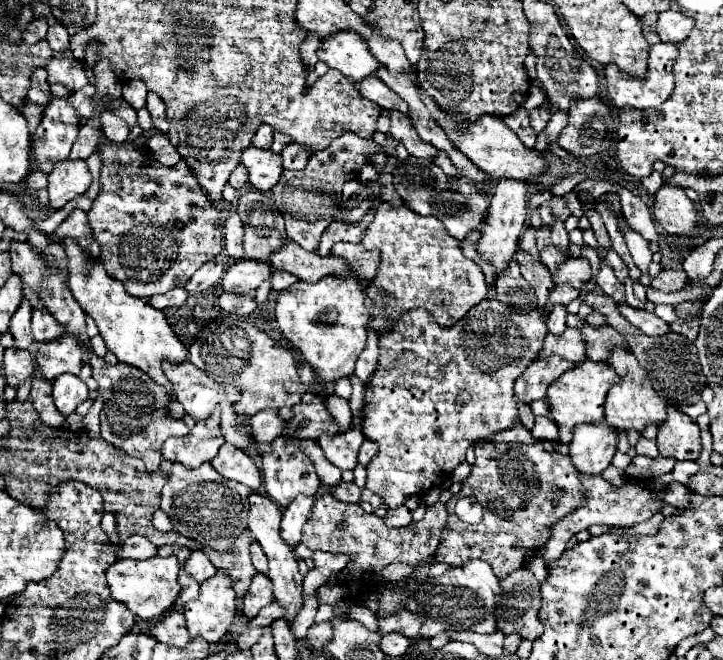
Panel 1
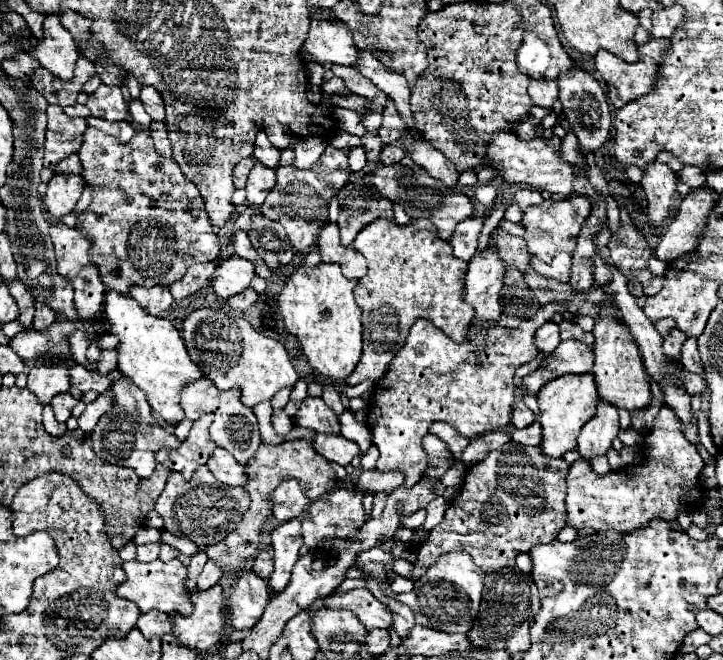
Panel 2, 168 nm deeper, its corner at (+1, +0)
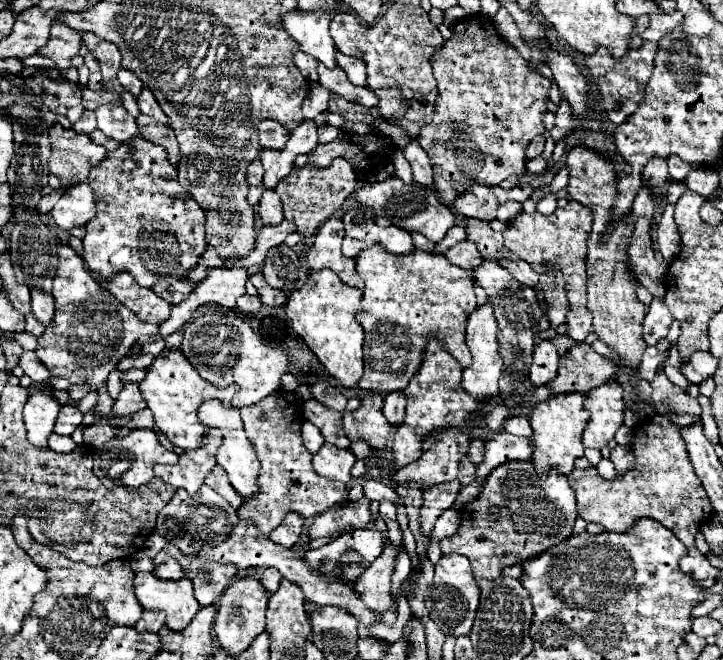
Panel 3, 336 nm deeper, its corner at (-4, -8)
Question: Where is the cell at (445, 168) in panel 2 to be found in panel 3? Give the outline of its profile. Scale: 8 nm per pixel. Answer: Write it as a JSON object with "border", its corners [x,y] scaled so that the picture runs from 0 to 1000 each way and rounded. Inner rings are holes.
{"border":[[[653,282],[650,288],[639,291],[631,297],[628,309],[633,324],[645,330],[661,330],[661,333],[683,333],[686,330],[686,315],[689,303],[686,297],[672,285],[672,282]]]}

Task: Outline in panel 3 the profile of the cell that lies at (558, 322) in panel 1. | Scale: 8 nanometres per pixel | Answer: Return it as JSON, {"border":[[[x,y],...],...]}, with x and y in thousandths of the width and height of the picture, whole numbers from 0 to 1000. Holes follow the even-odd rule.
{"border":[[[747,512],[739,524],[739,548],[733,555],[733,576],[739,585],[750,585],[758,576],[766,576],[772,561],[772,530],[763,515]]]}

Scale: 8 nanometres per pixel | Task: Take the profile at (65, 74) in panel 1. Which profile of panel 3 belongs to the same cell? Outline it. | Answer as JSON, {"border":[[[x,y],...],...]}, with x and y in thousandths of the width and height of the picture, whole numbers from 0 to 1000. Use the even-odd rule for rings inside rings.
{"border":[[[75,33],[69,42],[66,67],[53,79],[55,85],[69,88],[80,106],[94,106],[100,100],[100,88],[108,82],[113,70],[113,52],[94,42],[86,33]]]}

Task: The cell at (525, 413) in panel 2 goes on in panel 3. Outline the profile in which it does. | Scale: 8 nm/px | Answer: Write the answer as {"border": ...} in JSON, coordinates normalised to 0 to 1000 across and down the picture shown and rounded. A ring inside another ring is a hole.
{"border":[[[719,627],[719,630],[708,630],[700,636],[697,642],[697,652],[703,658],[714,658],[714,661],[725,661],[725,664],[733,664],[736,661],[736,645],[733,645],[733,633],[728,627]]]}

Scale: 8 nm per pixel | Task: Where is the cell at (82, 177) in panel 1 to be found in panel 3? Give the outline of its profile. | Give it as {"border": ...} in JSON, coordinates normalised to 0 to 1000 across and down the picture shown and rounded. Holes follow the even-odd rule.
{"border":[[[122,279],[97,282],[72,318],[75,336],[89,348],[122,339],[122,333],[127,333],[127,324],[133,324],[133,309],[127,285]]]}

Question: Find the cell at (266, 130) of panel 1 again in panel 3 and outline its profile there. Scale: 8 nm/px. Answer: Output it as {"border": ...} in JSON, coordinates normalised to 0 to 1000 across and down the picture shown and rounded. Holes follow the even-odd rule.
{"border":[[[365,224],[360,230],[360,245],[365,252],[365,282],[379,285],[393,267],[398,267],[404,261],[407,233],[398,227]]]}

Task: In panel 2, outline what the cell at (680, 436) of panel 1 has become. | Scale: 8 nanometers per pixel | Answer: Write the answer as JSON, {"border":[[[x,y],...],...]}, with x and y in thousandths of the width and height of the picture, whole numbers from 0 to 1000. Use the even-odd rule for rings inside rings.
{"border":[[[914,615],[903,648],[889,664],[889,702],[869,705],[860,712],[842,718],[823,718],[812,697],[798,697],[784,715],[784,794],[795,800],[820,803],[853,803],[876,806],[889,800],[898,788],[914,785],[923,791],[936,788],[939,770],[947,764],[953,773],[972,767],[975,742],[961,739],[967,733],[970,712],[975,700],[970,697],[964,679],[950,670],[942,655],[942,639],[934,633],[928,618]],[[939,700],[939,703],[936,703]],[[869,708],[881,709],[880,718],[870,718]]]}

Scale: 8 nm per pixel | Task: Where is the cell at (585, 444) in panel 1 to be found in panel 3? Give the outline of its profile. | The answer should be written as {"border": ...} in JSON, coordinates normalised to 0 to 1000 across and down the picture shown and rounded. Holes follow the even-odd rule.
{"border":[[[835,582],[811,597],[808,618],[816,624],[816,639],[808,652],[805,670],[811,679],[833,682],[849,664],[852,652],[860,645],[863,603],[858,582]]]}

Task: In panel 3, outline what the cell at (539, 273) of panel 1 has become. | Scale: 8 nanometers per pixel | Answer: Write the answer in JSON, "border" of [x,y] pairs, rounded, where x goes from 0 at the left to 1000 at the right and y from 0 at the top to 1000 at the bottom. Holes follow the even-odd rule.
{"border":[[[647,333],[645,336],[645,348],[647,348],[647,361],[658,367],[658,373],[664,376],[664,385],[669,394],[686,397],[692,400],[692,382],[700,379],[697,373],[697,358],[692,352],[683,352],[672,336],[667,333]]]}

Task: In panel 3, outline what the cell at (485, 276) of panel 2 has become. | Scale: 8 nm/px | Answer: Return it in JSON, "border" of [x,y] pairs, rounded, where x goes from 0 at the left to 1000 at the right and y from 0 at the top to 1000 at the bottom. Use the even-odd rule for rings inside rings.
{"border":[[[675,455],[675,461],[669,464],[661,464],[650,482],[647,482],[647,497],[645,497],[645,521],[656,539],[656,548],[653,555],[647,555],[642,561],[642,570],[639,570],[639,588],[650,594],[650,600],[658,600],[658,603],[675,603],[675,600],[683,600],[689,591],[689,573],[694,567],[694,542],[692,542],[692,533],[689,533],[689,515],[686,515],[686,506],[689,506],[689,488],[683,482],[683,467],[680,467],[680,458]]]}

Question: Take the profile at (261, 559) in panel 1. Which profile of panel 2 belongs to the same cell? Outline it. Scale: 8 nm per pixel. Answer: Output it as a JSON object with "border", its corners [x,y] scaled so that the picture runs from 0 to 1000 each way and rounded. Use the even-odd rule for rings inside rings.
{"border":[[[358,836],[350,852],[350,867],[361,876],[372,876],[378,867],[378,842],[375,836]]]}

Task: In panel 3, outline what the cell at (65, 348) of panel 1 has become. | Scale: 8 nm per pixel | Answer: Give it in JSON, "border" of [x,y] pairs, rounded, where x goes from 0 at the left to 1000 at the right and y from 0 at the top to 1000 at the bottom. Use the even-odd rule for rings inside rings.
{"border":[[[53,588],[41,594],[41,603],[33,615],[33,639],[39,652],[39,667],[44,667],[44,673],[66,676],[64,664],[77,642],[80,624],[83,609],[75,603],[69,588]]]}

